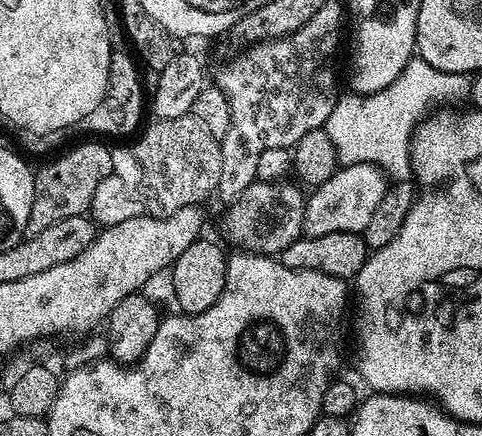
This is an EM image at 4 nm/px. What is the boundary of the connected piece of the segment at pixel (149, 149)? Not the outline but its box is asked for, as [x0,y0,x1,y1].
[131,114,221,215]

